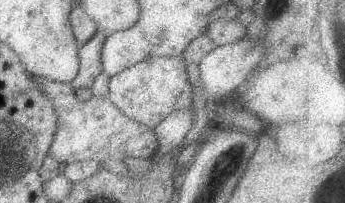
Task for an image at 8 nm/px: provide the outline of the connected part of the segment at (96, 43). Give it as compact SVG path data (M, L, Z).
M102 31L92 35L92 38L80 46L77 56L79 57L79 71L70 81L76 88L91 88L93 80L101 73L101 48L107 37Z

